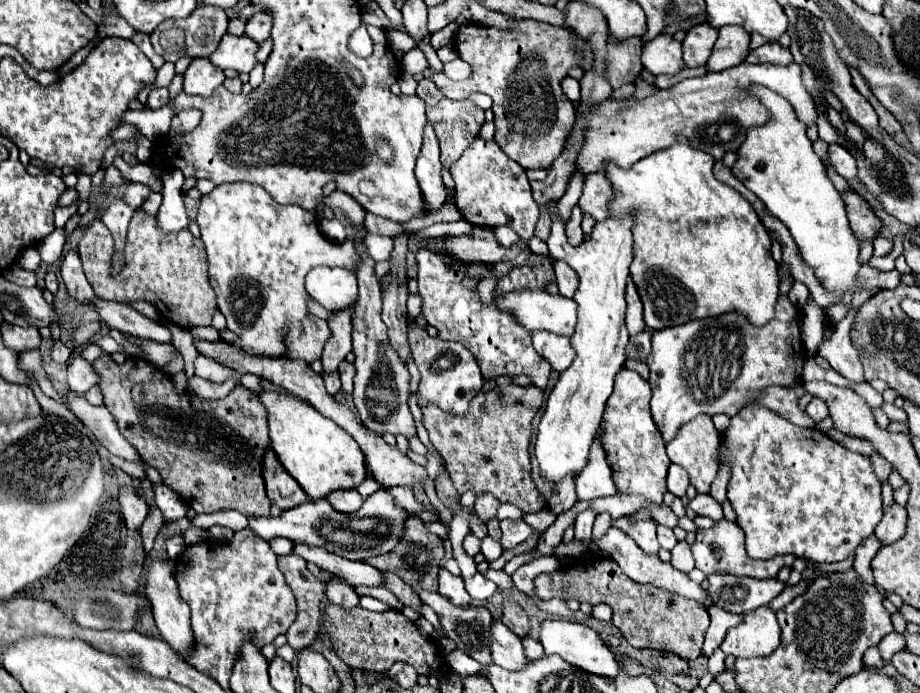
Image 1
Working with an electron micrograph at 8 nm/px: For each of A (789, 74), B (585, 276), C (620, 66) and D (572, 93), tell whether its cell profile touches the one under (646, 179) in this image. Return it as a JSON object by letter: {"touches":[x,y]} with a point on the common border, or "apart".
{"A":{"touches":[661,149]},"B":{"touches":[631,236]},"C":"apart","D":"apart"}

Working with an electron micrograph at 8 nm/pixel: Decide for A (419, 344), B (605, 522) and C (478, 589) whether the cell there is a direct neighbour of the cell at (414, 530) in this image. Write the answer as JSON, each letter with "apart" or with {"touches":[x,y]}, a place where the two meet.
{"A":"apart","B":"apart","C":"apart"}

